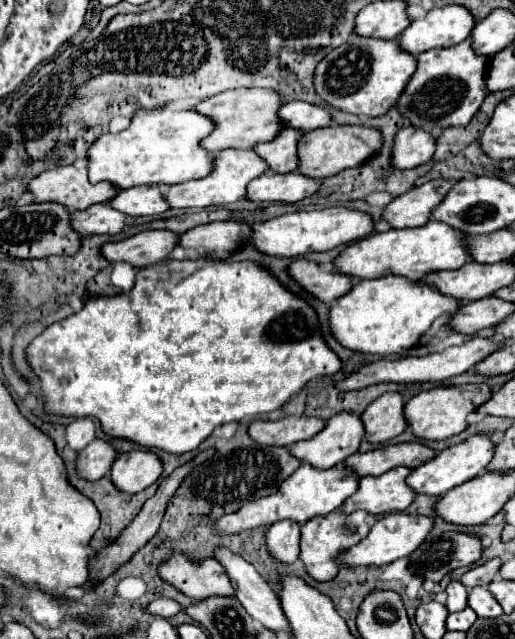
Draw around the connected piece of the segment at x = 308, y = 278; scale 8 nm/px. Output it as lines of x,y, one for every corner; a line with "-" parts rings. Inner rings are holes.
294,260
288,266
288,274
314,298
330,304
344,292
352,288
352,278
336,272
322,272
316,262
308,260

